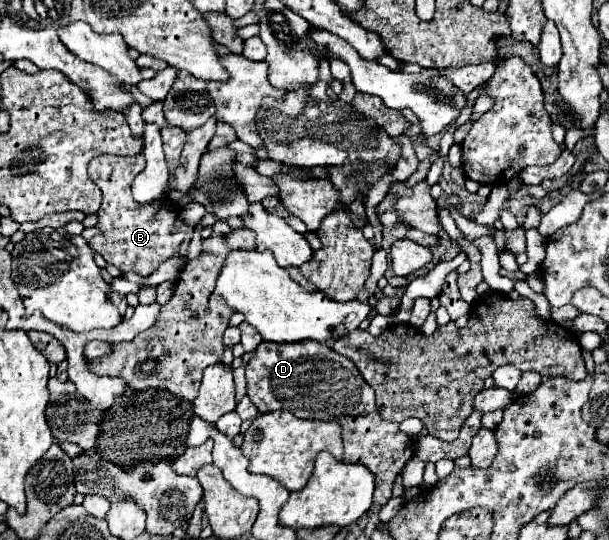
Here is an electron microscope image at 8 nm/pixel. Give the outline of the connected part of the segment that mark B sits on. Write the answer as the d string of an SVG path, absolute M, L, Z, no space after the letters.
M98 155L90 161L88 175L104 195L102 207L96 213L98 215L96 227L102 233L90 239L90 247L120 271L124 273L134 271L142 277L148 277L160 267L160 263L170 259L186 239L192 237L192 225L180 219L178 205L170 197L164 197L148 205L140 205L132 199L130 183L142 171L144 171L144 155L134 157Z

